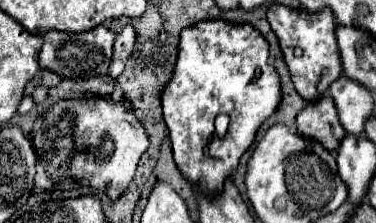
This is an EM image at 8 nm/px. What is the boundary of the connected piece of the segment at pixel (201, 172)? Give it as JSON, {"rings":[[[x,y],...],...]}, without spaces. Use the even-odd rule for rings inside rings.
{"rings":[[[223,19],[199,21],[183,29],[173,75],[161,91],[163,119],[181,173],[201,191],[219,193],[239,157],[251,147],[261,123],[277,111],[279,101],[279,75],[269,59],[269,43],[257,29]],[[219,113],[231,117],[223,137],[217,137],[213,127]]]}

